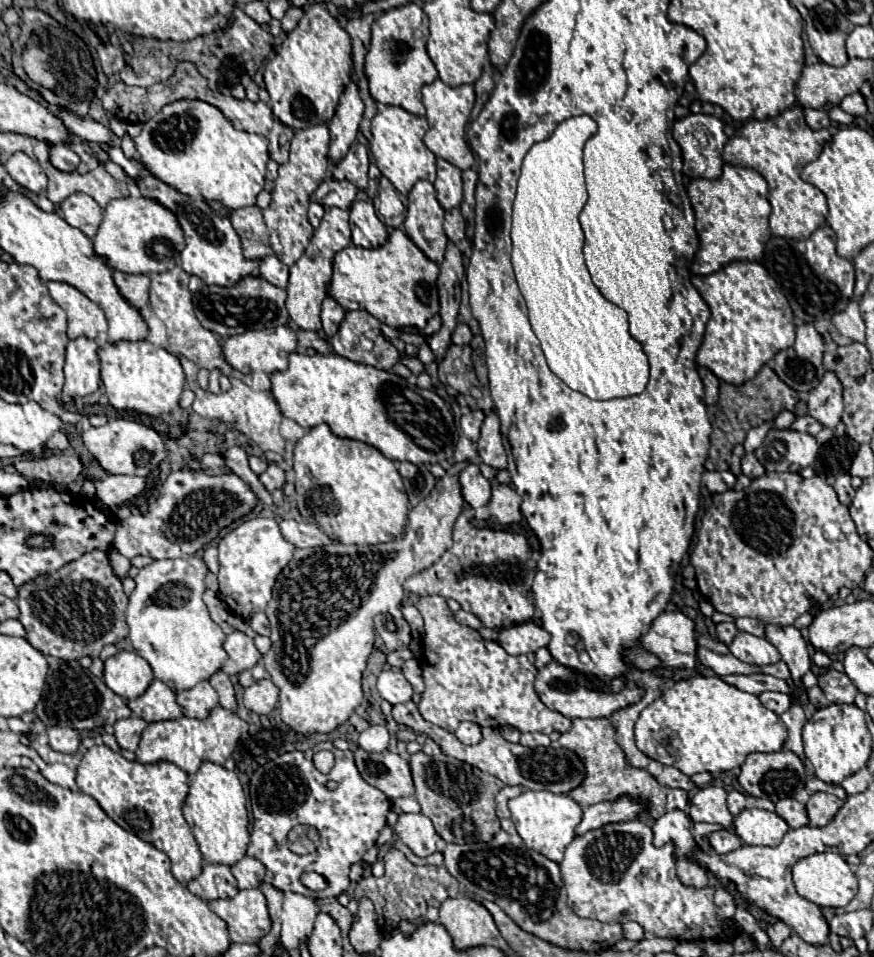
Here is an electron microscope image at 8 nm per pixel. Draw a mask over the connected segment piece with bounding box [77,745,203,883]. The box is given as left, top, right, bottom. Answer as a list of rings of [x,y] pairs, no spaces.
[[[95,745],[87,749],[77,767],[77,787],[91,795],[125,831],[163,851],[169,857],[171,873],[179,883],[187,883],[201,873],[201,851],[181,813],[181,803],[189,791],[189,775],[183,769],[169,761],[147,765],[127,761],[121,753],[111,751],[107,745]]]

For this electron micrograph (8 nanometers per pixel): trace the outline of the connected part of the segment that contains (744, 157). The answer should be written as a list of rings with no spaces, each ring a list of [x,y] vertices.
[[[791,107],[779,117],[757,121],[751,119],[745,123],[737,135],[725,143],[723,161],[729,165],[741,165],[761,173],[769,185],[769,203],[773,207],[769,225],[771,233],[777,237],[789,239],[809,239],[809,235],[825,223],[827,219],[827,201],[825,195],[815,187],[805,183],[799,173],[805,163],[817,159],[821,153],[821,143],[826,140],[818,138],[818,131],[807,125],[803,109]]]

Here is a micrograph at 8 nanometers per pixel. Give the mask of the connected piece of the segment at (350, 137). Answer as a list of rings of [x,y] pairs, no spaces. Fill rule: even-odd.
[[[353,81],[345,85],[343,95],[339,97],[339,105],[335,109],[335,115],[329,125],[331,133],[331,147],[329,147],[329,159],[337,163],[343,159],[349,151],[349,145],[355,141],[359,133],[359,123],[363,117],[363,101],[359,97],[359,89]]]

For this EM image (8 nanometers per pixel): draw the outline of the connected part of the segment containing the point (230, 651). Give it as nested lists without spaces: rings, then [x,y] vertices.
[[[233,631],[231,635],[227,635],[223,647],[229,659],[225,661],[221,671],[225,671],[227,675],[237,675],[245,669],[251,669],[261,659],[261,653],[253,645],[253,639],[241,631]]]

